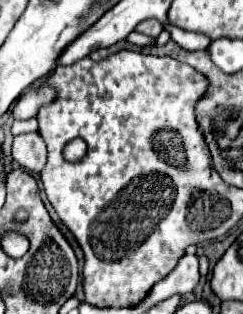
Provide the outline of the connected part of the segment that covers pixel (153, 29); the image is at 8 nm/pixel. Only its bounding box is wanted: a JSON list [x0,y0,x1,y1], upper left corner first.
[135,20,163,38]

